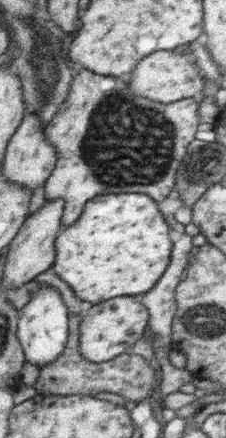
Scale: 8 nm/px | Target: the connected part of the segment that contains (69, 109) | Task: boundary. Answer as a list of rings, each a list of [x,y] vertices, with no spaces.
[[[79,66],[76,70],[68,98],[47,125],[47,137],[56,147],[58,162],[45,185],[46,201],[67,201],[65,225],[69,227],[81,217],[85,201],[101,193],[151,193],[157,201],[167,200],[167,194],[176,190],[179,167],[202,123],[198,98],[168,104],[154,102],[145,96],[135,95],[128,78],[99,75]]]

